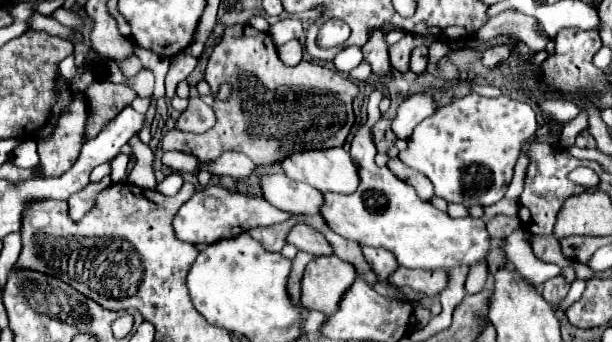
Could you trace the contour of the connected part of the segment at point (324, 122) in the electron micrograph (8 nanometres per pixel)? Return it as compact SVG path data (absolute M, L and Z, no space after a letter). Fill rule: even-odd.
M234 24L234 26L228 26L224 30L220 42L214 46L214 50L210 54L204 80L210 84L210 90L214 96L212 110L216 114L216 124L202 134L172 128L162 138L162 150L188 152L200 160L214 160L226 150L236 150L236 152L242 152L248 158L252 158L252 162L256 162L256 164L272 164L272 162L282 162L284 156L294 154L294 152L342 146L350 134L350 128L354 126L352 100L360 92L356 82L342 78L336 70L330 70L326 66L312 64L312 62L298 64L294 68L284 66L278 60L276 46L274 46L272 38L266 32L254 30L250 24ZM242 80L256 82L258 86L248 90L242 86ZM222 82L230 82L234 86L234 94L230 96L228 102L218 102L218 98L216 98L218 86Z

